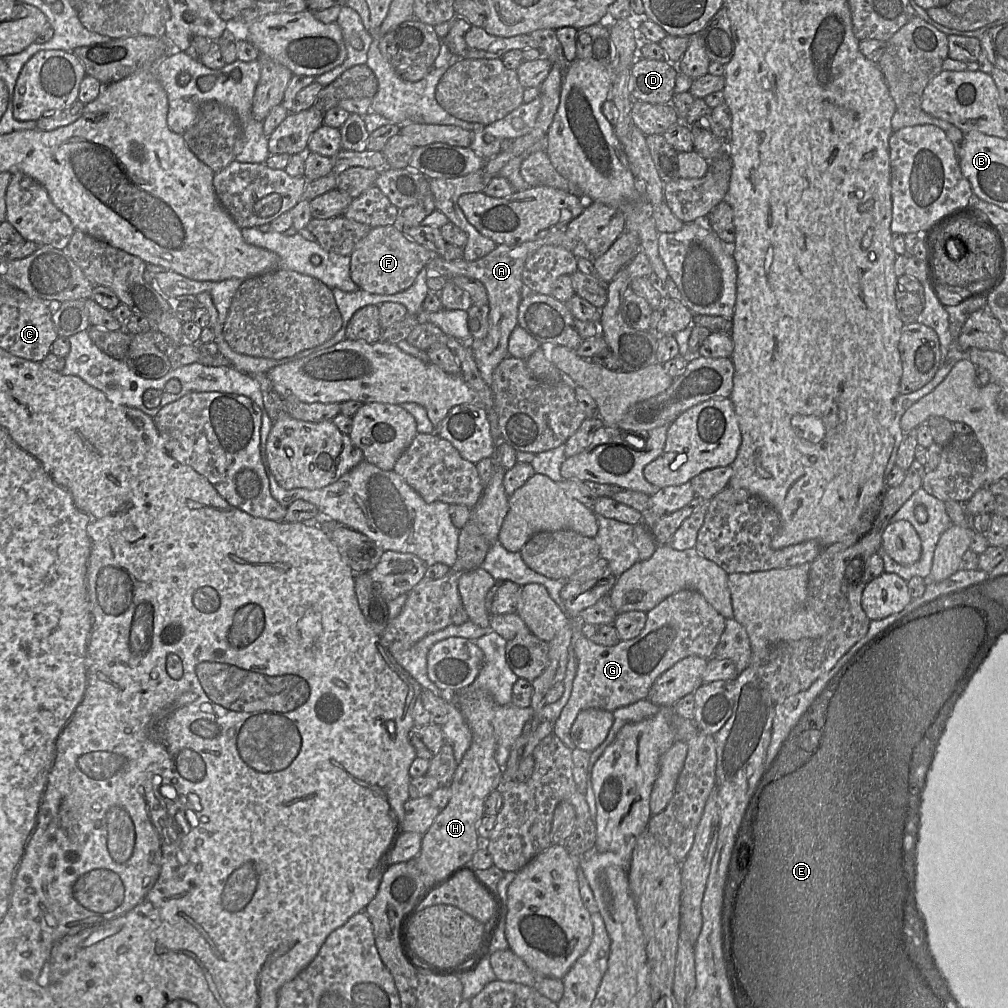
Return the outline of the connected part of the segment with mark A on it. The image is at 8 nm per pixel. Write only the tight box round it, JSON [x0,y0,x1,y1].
[427,231,587,387]

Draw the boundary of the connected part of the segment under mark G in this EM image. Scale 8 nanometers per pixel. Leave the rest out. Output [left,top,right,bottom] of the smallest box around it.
[553,589,725,750]

